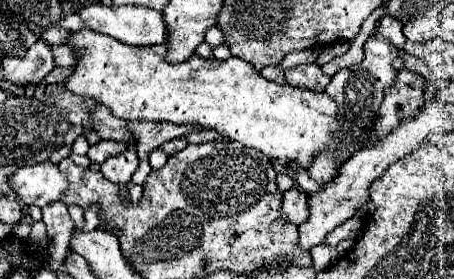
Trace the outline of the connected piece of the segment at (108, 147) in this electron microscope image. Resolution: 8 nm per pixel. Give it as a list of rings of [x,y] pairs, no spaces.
[[[99,141],[97,145],[91,145],[89,151],[87,151],[87,157],[93,161],[93,163],[103,163],[105,159],[113,157],[113,155],[119,155],[125,151],[125,145],[119,145],[117,141]]]

